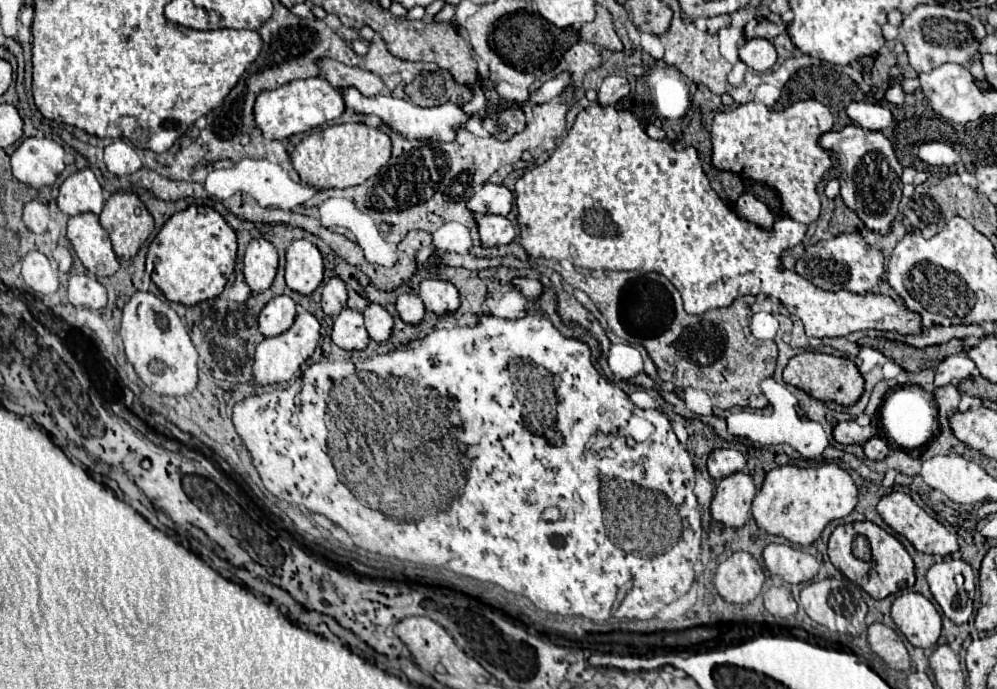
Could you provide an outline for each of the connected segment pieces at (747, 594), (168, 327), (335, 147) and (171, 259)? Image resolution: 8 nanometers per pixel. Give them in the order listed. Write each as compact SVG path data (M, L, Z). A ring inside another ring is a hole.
M738 551L718 565L714 585L724 601L750 603L764 585L764 571L750 553Z
M138 291L122 311L120 335L124 341L126 357L134 371L152 391L170 397L184 397L196 389L198 383L198 351L186 333L180 317L168 307L166 301L152 293Z
M342 123L330 125L318 133L304 137L290 153L290 161L304 183L320 191L326 191L346 189L364 183L368 177L376 175L380 167L388 163L390 151L390 137L384 131L368 127L364 123Z
M192 205L164 223L150 243L148 255L154 265L150 277L164 297L192 307L204 299L216 299L222 293L236 263L236 233L214 209L200 213L198 207Z

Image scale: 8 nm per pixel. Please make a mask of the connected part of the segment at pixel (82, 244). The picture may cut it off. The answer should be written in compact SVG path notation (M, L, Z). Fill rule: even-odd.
M82 213L68 219L68 241L72 243L82 265L96 277L114 275L120 267L108 233L94 213Z

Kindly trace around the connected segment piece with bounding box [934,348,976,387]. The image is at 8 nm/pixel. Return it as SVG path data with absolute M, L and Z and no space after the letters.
M968 349L956 355L950 355L948 359L944 359L938 367L936 367L936 375L934 375L934 385L936 387L942 387L942 385L948 385L952 379L954 381L962 381L966 377L970 377L976 369L974 361L967 355Z

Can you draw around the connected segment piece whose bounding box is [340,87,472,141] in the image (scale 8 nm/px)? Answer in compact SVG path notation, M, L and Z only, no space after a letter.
M344 87L340 89L340 95L346 103L346 107L354 109L356 113L362 115L376 115L382 119L386 127L396 131L400 137L414 141L414 139L430 139L430 141L452 141L456 139L456 131L466 125L466 121L472 117L468 115L462 105L456 103L444 103L436 107L418 107L412 101L406 99L396 99L392 95L374 95L374 97L364 97L356 87Z

